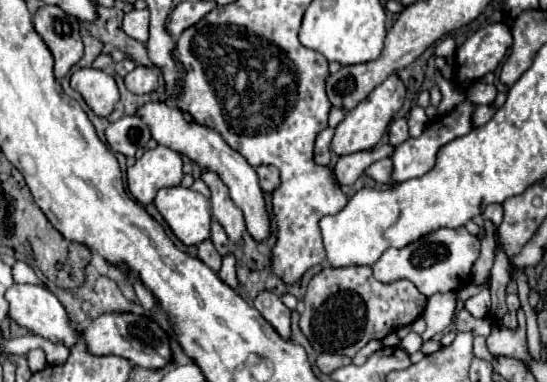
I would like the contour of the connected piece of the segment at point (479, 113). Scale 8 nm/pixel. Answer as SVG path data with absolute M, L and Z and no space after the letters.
M476 106L474 108L474 128L484 126L494 116L494 112L496 112L496 108L492 108L492 106Z

